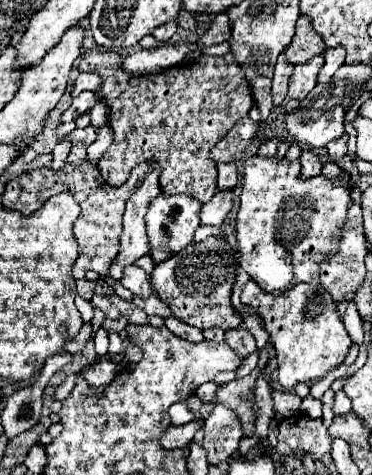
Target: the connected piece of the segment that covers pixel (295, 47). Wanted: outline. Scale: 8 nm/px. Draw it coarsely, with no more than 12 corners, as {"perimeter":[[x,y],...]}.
{"perimeter":[[300,17],[296,35],[284,49],[286,59],[306,63],[324,53],[322,39]]}

